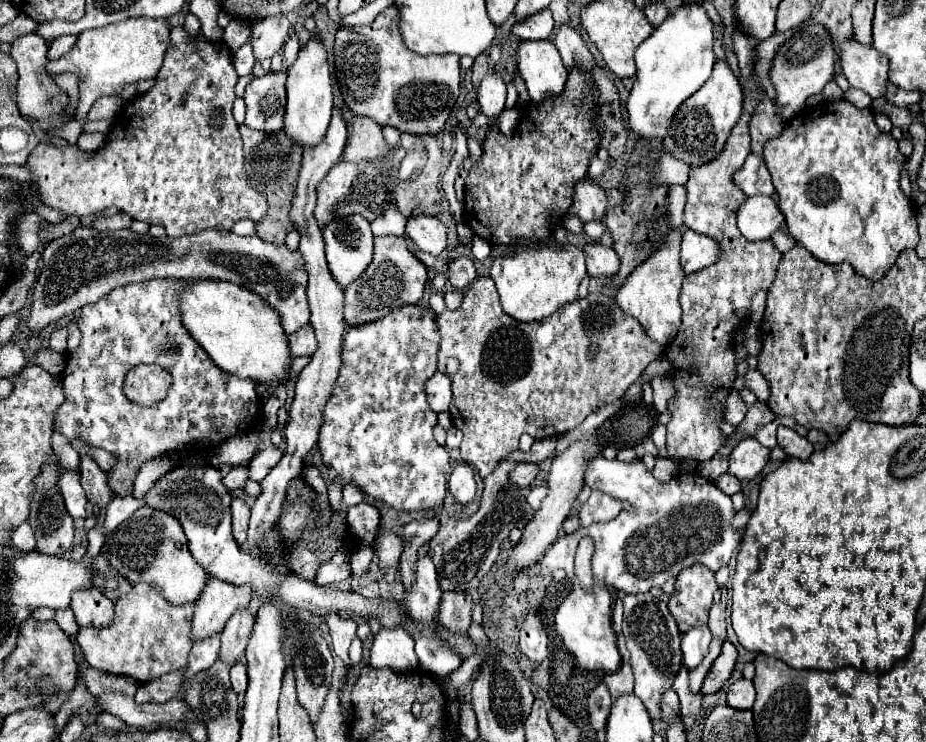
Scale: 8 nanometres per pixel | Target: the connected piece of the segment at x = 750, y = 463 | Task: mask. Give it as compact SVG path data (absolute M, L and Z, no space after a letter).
M749 437L739 441L739 445L733 449L729 457L729 473L735 475L737 479L755 479L763 467L767 465L771 455L771 449L761 445L757 439Z

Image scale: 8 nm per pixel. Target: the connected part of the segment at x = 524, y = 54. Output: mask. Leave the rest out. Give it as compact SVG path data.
M549 39L521 41L517 47L517 71L535 101L559 95L567 81L561 55Z

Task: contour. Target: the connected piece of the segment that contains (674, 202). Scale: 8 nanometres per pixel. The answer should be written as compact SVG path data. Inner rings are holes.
M673 185L669 191L669 217L673 219L673 227L683 225L685 203L687 203L687 189L683 185Z

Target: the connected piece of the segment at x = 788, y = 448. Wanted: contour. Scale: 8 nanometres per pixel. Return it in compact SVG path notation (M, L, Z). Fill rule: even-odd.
M779 425L777 428L777 441L779 441L779 447L789 455L789 457L795 457L795 459L801 459L801 461L807 461L813 453L813 445L797 435L791 427L783 427Z

